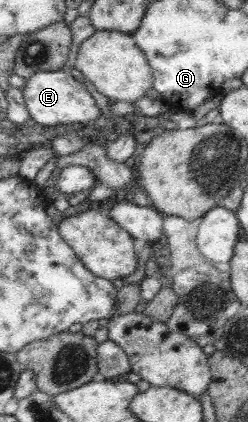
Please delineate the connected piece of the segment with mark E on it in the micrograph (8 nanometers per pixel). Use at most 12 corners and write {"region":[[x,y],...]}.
{"region":[[68,72],[26,79],[37,127],[104,123],[85,83]]}

